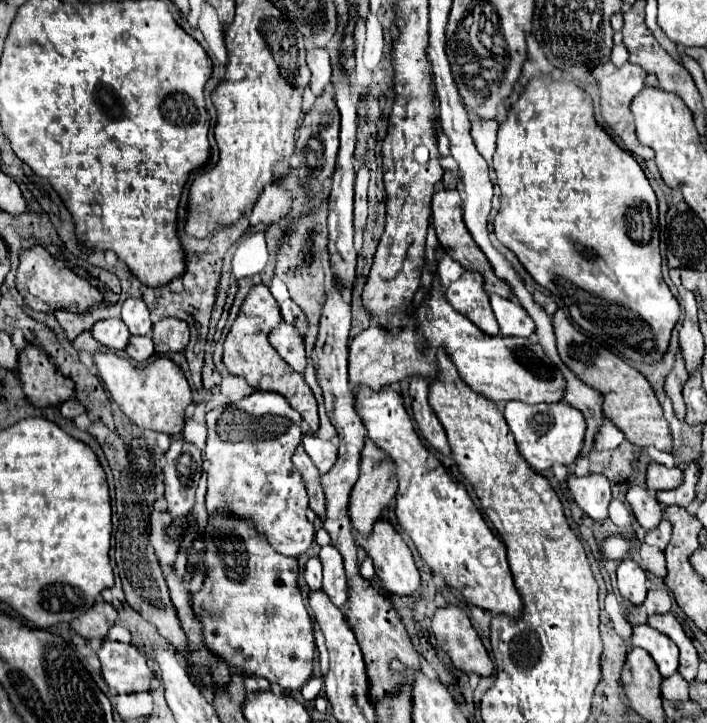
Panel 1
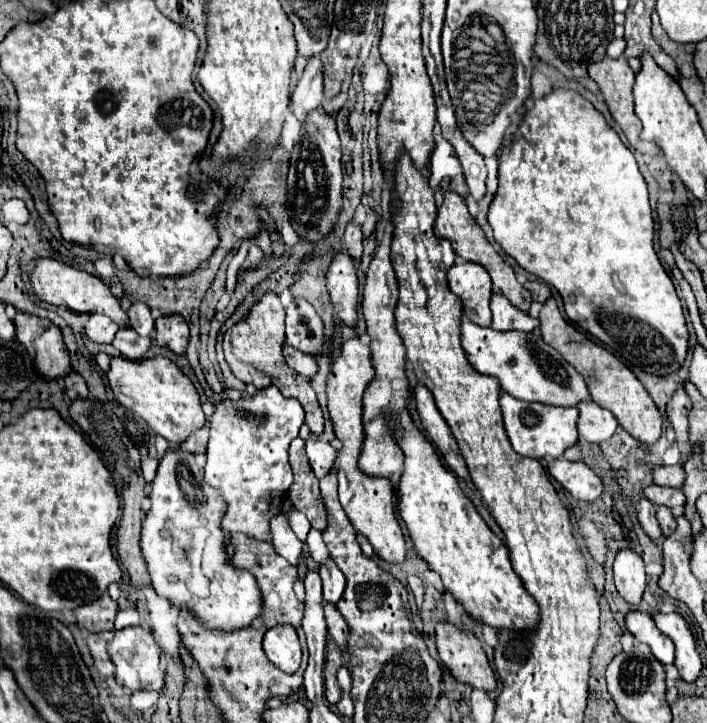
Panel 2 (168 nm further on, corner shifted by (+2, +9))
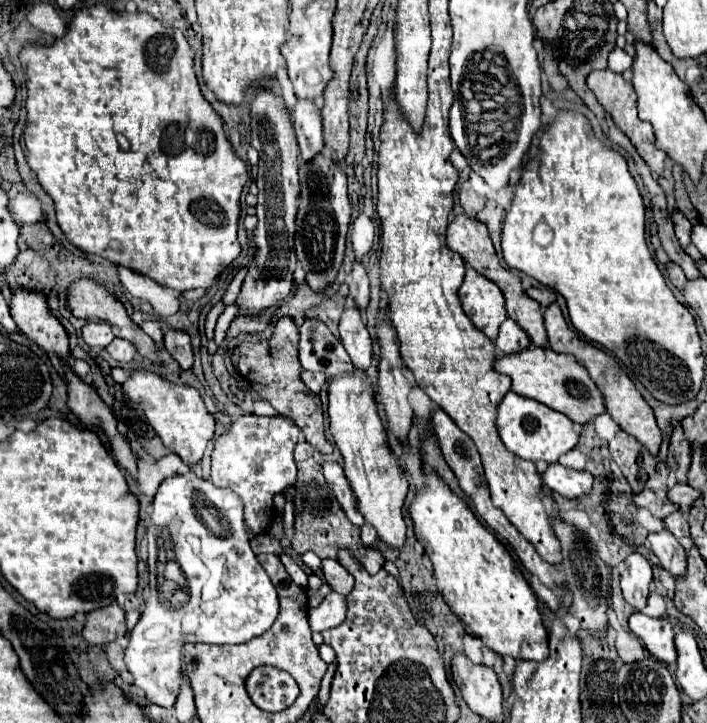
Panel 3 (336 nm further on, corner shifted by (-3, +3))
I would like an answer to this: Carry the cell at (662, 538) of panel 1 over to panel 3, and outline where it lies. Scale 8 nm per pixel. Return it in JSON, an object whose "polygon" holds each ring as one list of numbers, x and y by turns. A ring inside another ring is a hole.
{"polygon":[[681,510,669,514,667,518,663,518,663,522,665,522,665,528,667,528,675,538,683,538,683,536,689,534,689,524,687,524,685,514,683,514]]}

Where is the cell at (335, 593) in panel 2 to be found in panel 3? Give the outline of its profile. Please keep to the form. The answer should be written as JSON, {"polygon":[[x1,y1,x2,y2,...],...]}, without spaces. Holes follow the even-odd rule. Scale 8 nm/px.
{"polygon":[[331,592,317,608,309,610,309,626,313,632,323,632,327,628,339,626,339,622,345,620,345,596]]}

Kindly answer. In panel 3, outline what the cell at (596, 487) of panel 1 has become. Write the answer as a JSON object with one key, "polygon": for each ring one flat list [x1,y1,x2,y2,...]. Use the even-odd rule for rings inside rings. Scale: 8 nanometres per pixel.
{"polygon":[[549,464,547,470,541,472,541,480,549,490,565,498,589,494,593,488,593,476,587,470,571,470,561,464]]}

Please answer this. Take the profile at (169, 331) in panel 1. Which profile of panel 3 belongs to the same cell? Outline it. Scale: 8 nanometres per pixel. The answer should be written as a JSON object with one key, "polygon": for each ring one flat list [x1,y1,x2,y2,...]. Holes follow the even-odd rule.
{"polygon":[[167,330,165,332,165,350,179,362,183,370,189,370,193,366,193,352,191,342,185,332,179,330]]}

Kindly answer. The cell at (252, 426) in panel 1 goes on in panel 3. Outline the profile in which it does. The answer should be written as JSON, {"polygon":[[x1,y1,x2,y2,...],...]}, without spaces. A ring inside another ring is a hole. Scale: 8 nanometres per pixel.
{"polygon":[[245,414,231,424,229,432,215,440,215,450,211,454,211,482,239,494,245,506,245,524,253,534,261,534,271,526,275,518,273,496,283,492,285,486,295,484,297,466,293,462,293,450,299,442,299,432,295,422,285,416,267,418]]}

